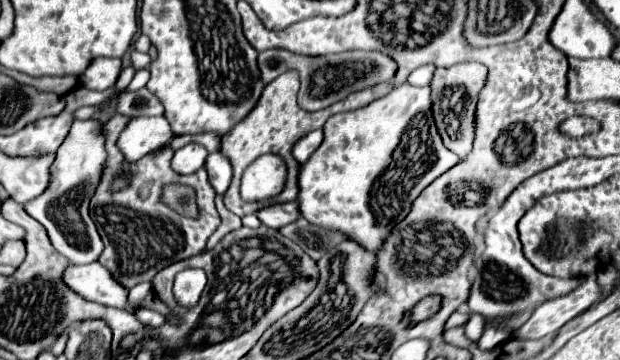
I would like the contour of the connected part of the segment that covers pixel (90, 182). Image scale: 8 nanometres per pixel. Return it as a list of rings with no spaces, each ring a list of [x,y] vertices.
[[[74,120],[70,134],[58,148],[56,160],[50,168],[50,186],[40,198],[24,206],[26,212],[46,228],[54,250],[58,250],[74,266],[96,262],[104,250],[98,230],[88,214],[90,198],[100,182],[100,172],[106,160],[104,156],[106,150],[104,150],[104,138],[100,134],[100,122]]]

